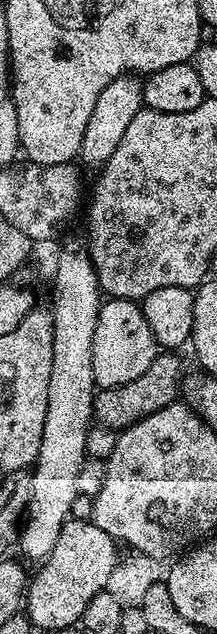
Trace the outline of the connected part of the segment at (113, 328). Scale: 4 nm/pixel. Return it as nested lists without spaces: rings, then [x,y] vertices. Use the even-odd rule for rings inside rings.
[[[105,299],[100,305],[98,314],[98,326],[94,330],[94,378],[100,388],[113,388],[122,386],[126,382],[134,382],[134,378],[142,378],[144,371],[149,368],[150,362],[154,362],[158,355],[158,345],[154,334],[150,334],[150,325],[146,323],[144,309],[134,300]]]

